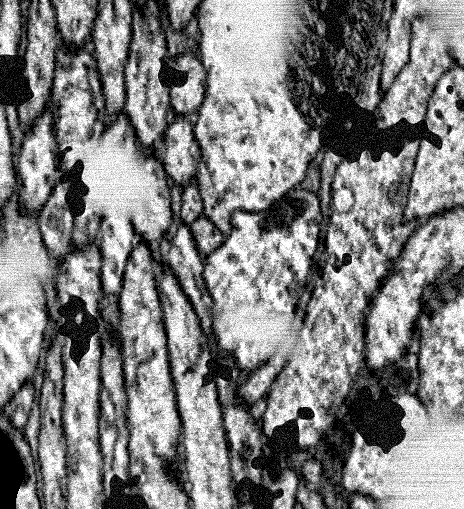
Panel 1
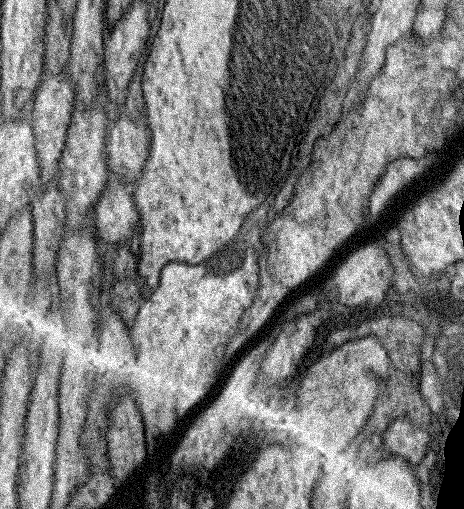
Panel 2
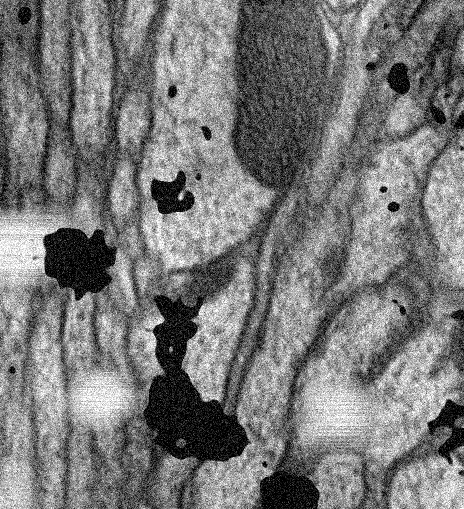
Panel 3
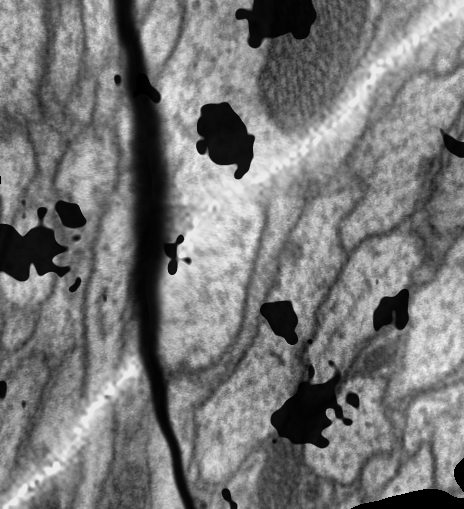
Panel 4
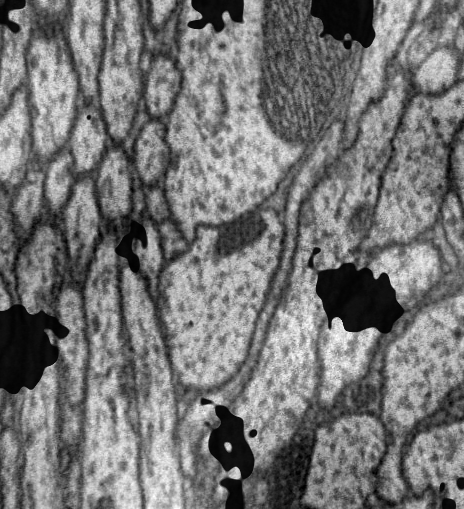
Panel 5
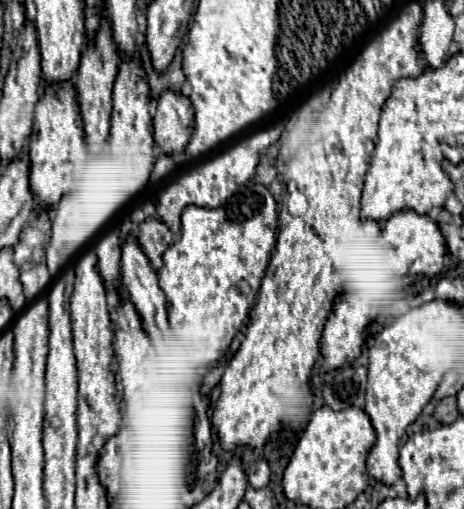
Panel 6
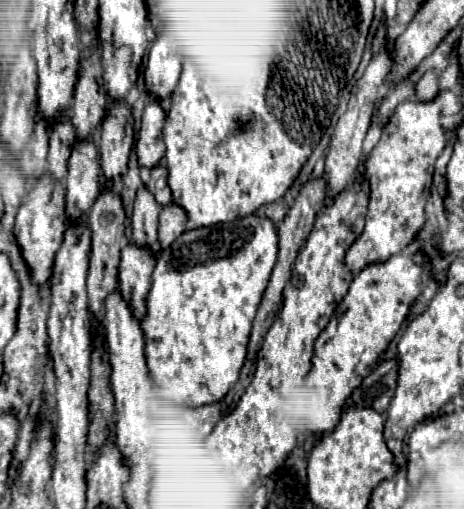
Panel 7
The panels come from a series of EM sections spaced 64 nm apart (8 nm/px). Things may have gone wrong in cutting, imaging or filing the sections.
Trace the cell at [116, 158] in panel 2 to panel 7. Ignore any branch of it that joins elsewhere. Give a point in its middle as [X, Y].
[165, 66]

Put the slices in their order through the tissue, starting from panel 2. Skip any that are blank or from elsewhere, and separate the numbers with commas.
2, 6, 1, 5, 3, 7, 4

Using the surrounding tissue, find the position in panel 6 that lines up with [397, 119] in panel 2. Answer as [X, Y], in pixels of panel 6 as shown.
[397, 40]

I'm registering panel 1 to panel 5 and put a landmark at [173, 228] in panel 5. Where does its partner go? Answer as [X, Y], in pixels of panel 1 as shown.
[207, 216]

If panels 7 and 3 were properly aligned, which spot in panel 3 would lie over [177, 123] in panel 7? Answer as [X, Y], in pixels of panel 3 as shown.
[149, 168]

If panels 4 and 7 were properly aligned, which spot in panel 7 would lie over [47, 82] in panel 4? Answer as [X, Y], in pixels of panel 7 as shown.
[5, 118]

